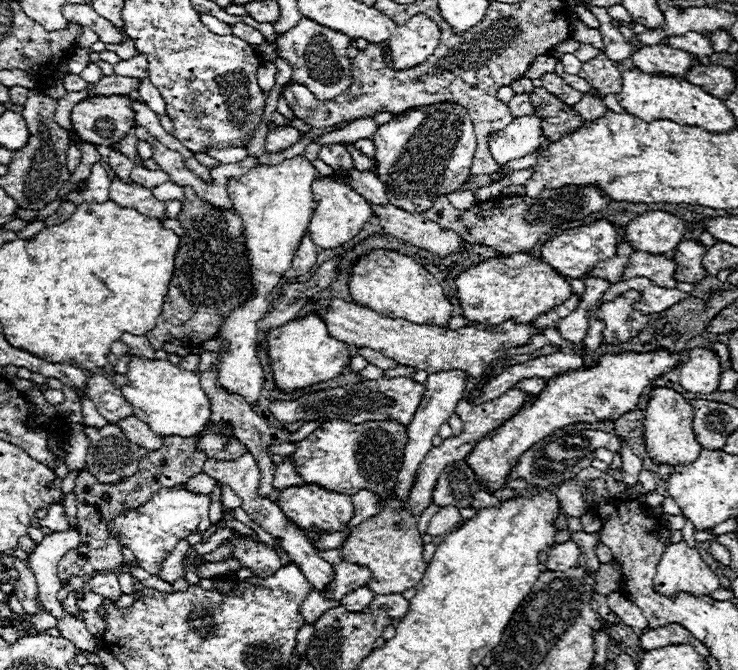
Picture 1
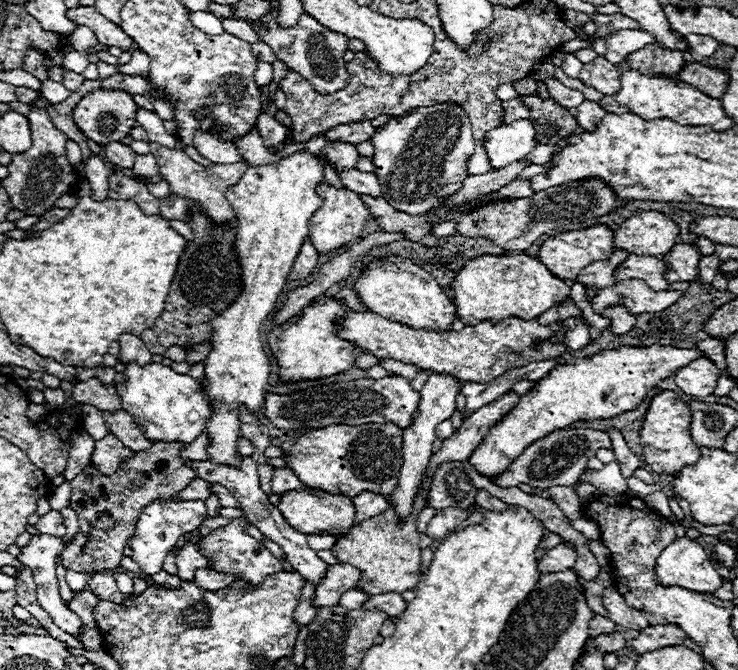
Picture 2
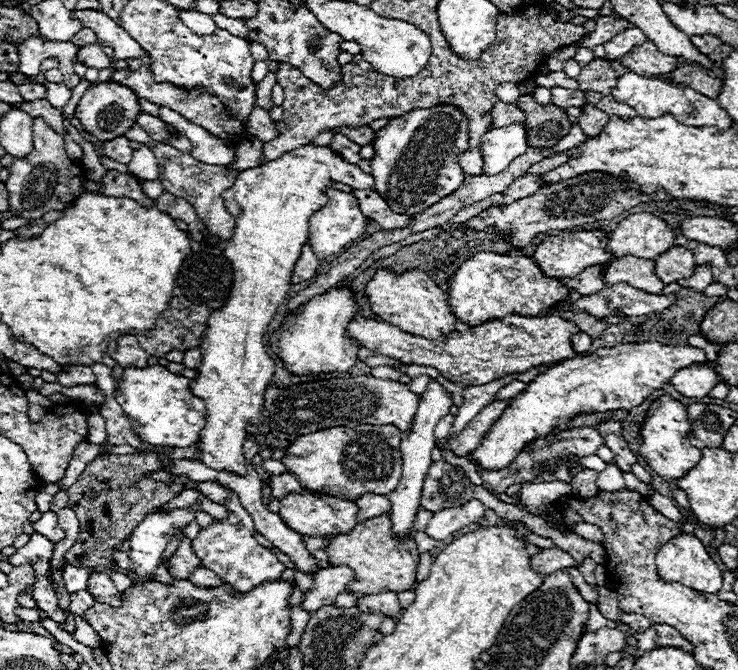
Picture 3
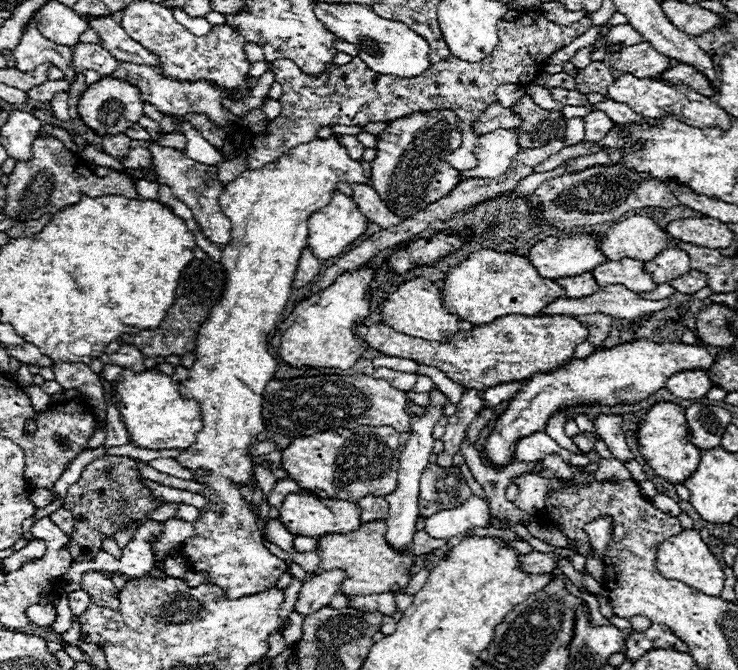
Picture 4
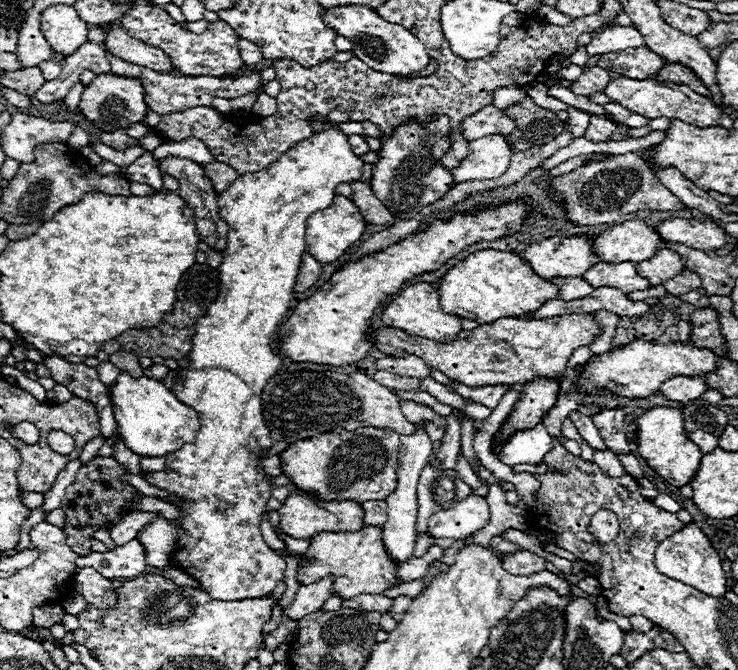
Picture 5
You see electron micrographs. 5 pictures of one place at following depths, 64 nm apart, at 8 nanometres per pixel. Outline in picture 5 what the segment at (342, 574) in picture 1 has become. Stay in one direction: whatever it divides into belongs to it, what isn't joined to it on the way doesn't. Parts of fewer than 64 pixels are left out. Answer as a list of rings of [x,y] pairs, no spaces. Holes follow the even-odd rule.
[[[324,578],[322,582],[314,582],[310,586],[300,586],[292,604],[284,608],[284,616],[292,618],[292,620],[300,620],[300,618],[320,610],[322,604],[332,596],[330,594],[332,582],[334,582],[332,578]]]

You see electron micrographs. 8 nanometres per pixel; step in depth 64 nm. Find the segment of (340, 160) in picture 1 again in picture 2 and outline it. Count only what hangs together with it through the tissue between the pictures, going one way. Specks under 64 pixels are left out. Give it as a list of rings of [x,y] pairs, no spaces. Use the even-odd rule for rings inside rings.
[[[336,140],[336,142],[330,142],[322,154],[328,158],[330,164],[338,166],[338,168],[346,168],[346,166],[356,166],[360,154],[356,150],[354,144],[348,144],[348,142],[342,142],[342,140]]]

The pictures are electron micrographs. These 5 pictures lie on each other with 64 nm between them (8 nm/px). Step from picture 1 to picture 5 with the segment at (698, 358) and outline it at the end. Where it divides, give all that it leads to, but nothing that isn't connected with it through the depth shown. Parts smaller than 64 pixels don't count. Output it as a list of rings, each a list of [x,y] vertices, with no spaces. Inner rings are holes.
[[[676,376],[666,380],[658,392],[662,396],[666,396],[668,400],[674,402],[688,402],[688,400],[696,400],[700,398],[704,392],[708,390],[706,382],[702,378],[690,378],[690,376]]]

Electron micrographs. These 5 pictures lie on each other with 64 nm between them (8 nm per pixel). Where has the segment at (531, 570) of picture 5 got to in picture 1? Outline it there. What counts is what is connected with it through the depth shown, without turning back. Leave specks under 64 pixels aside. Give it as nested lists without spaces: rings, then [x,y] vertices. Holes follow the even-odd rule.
[[[564,542],[564,544],[556,544],[548,550],[548,560],[546,560],[546,570],[568,570],[572,566],[576,566],[580,556],[580,548],[574,542]]]

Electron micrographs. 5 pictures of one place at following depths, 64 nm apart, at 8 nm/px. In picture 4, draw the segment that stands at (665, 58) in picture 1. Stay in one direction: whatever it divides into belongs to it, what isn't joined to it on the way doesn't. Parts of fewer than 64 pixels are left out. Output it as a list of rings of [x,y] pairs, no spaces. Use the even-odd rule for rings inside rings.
[[[648,42],[638,46],[622,48],[620,52],[612,52],[606,58],[606,64],[612,70],[620,70],[626,74],[634,74],[636,78],[654,78],[660,76],[666,66],[670,66],[670,58],[658,54]]]

